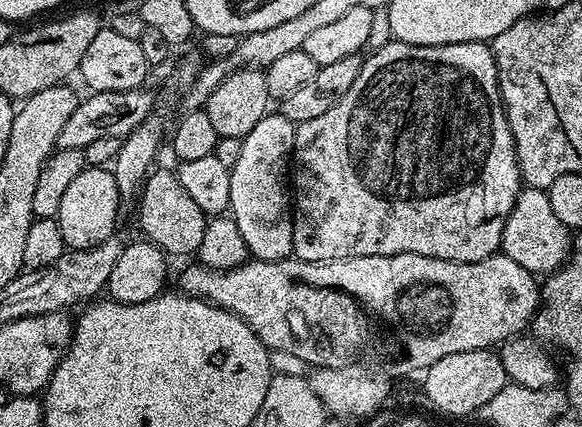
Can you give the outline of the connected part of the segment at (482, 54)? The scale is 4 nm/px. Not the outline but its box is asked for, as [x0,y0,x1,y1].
[291,39,523,263]

